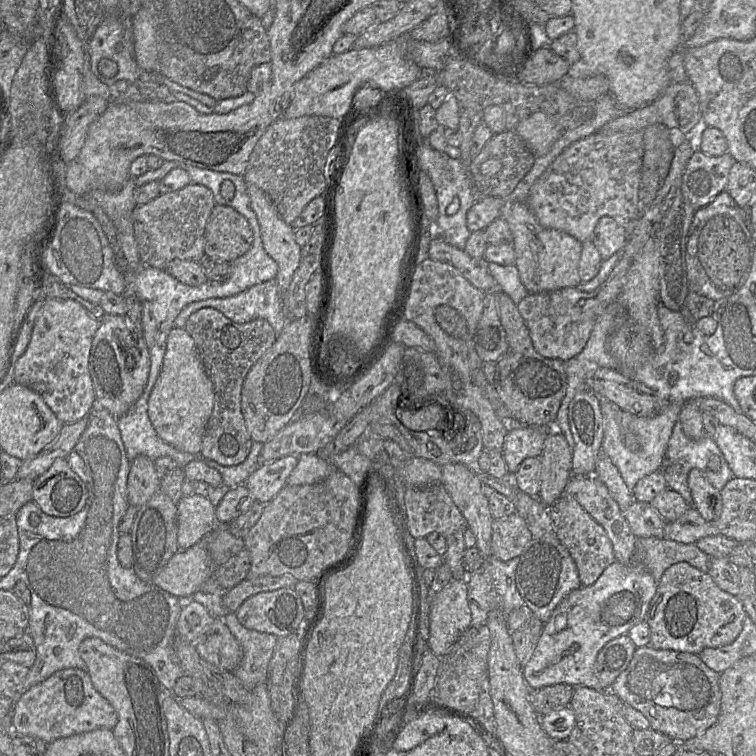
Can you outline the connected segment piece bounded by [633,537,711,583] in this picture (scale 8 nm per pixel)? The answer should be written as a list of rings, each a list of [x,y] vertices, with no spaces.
[[[638,538],[633,561],[640,563],[657,583],[673,565],[684,562],[708,572],[711,557],[696,544],[682,544],[660,538]]]

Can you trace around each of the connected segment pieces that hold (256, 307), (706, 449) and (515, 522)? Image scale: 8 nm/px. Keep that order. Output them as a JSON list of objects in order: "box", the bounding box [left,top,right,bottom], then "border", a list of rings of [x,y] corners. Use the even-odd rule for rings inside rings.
[{"box":[174,279,286,338],"border":[[[271,279],[267,282],[254,285],[247,290],[226,298],[211,298],[198,302],[193,302],[182,309],[179,315],[174,320],[174,328],[185,328],[188,318],[196,311],[202,308],[214,308],[225,315],[231,321],[238,324],[245,324],[256,319],[264,319],[272,326],[276,338],[282,332],[286,318],[283,314],[283,300],[280,296],[276,279]]]},{"box":[662,422,734,507],"border":[[[677,422],[668,444],[666,463],[662,468],[662,472],[666,479],[668,489],[674,490],[680,494],[685,502],[687,502],[691,507],[693,507],[693,498],[688,486],[688,474],[692,469],[698,469],[702,473],[702,476],[704,476],[719,492],[721,492],[726,484],[734,478],[733,472],[723,453],[712,437],[706,434],[699,440],[691,440],[685,435],[681,425]],[[712,457],[718,457],[720,460],[721,468],[717,472],[711,471],[708,467],[709,461]]]},{"box":[492,513,532,561],"border":[[[514,513],[495,519],[492,524],[492,556],[508,561],[520,557],[532,540],[532,535],[525,520]]]}]

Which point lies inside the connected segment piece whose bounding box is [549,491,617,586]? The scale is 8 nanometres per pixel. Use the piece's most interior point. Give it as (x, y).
(587, 541)

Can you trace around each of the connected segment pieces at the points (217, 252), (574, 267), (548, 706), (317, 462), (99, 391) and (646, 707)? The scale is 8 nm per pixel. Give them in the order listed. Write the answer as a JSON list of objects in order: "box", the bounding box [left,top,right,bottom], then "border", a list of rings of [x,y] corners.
[{"box":[204,204,253,263],"border":[[[215,204],[204,233],[204,255],[231,263],[249,251],[253,232],[247,219],[232,207]]]},{"box":[501,202,582,293],"border":[[[508,202],[501,218],[506,220],[513,235],[515,266],[529,293],[577,287],[582,283],[579,276],[582,243],[578,239],[566,232],[541,226],[526,202]]]},{"box":[529,684,574,716],"border":[[[555,684],[541,688],[530,688],[529,701],[539,716],[569,706],[574,687],[569,684]]]},{"box":[287,453,335,485],"border":[[[316,453],[301,454],[297,466],[287,479],[287,485],[309,485],[323,481],[335,467]]]},{"box":[89,314,151,418],"border":[[[105,314],[92,340],[89,374],[96,403],[116,418],[135,404],[147,384],[151,360],[149,348],[142,335],[142,332],[135,331],[125,316]]]},{"box":[610,645,721,744],"border":[[[650,645],[636,648],[627,668],[616,678],[610,691],[626,705],[640,711],[649,721],[650,728],[681,744],[700,736],[712,727],[721,710],[720,674],[710,669],[697,654],[654,649]]]}]

